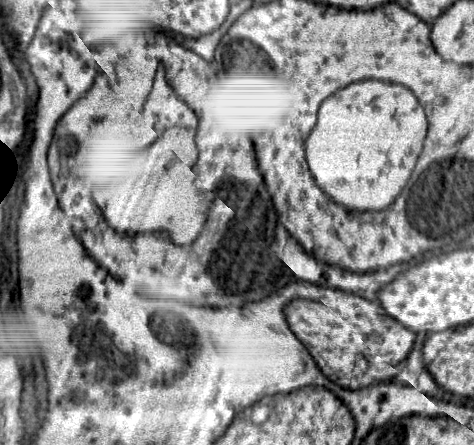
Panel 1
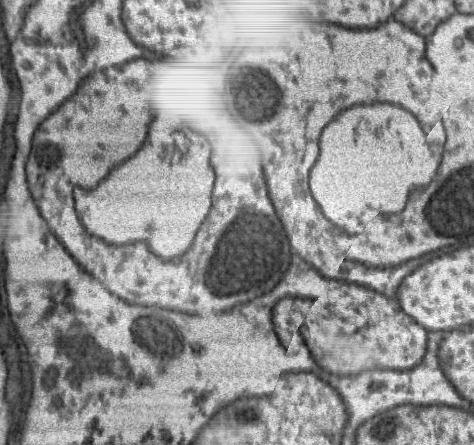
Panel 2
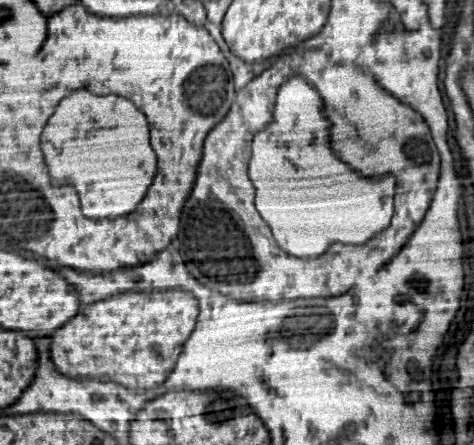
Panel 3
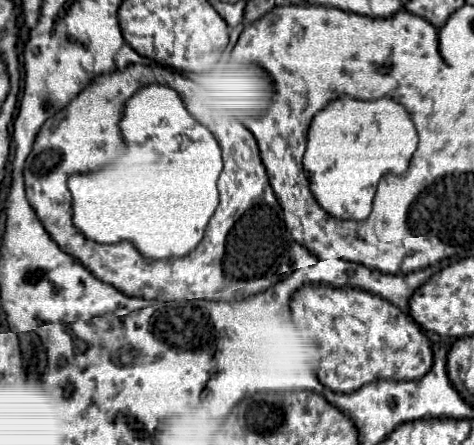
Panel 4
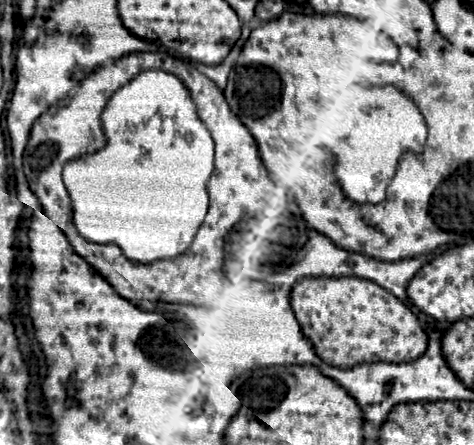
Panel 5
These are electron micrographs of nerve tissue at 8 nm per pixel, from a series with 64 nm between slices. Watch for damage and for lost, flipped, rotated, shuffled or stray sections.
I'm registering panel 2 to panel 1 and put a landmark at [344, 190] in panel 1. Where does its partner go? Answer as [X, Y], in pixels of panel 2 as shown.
[349, 219]

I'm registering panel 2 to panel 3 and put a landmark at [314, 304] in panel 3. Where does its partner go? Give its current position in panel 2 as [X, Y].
[152, 314]

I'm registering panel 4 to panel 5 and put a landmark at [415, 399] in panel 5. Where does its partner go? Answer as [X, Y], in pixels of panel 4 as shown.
[423, 417]

